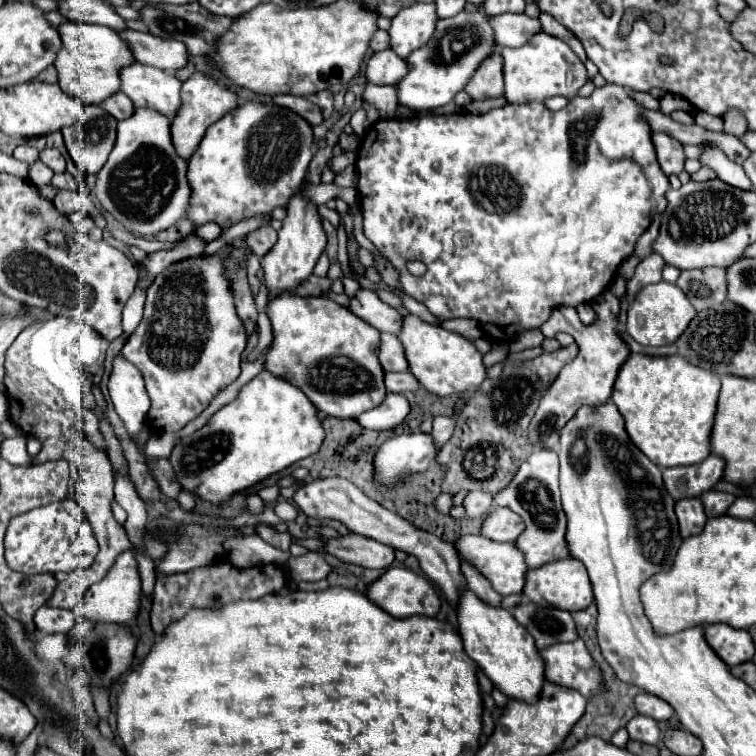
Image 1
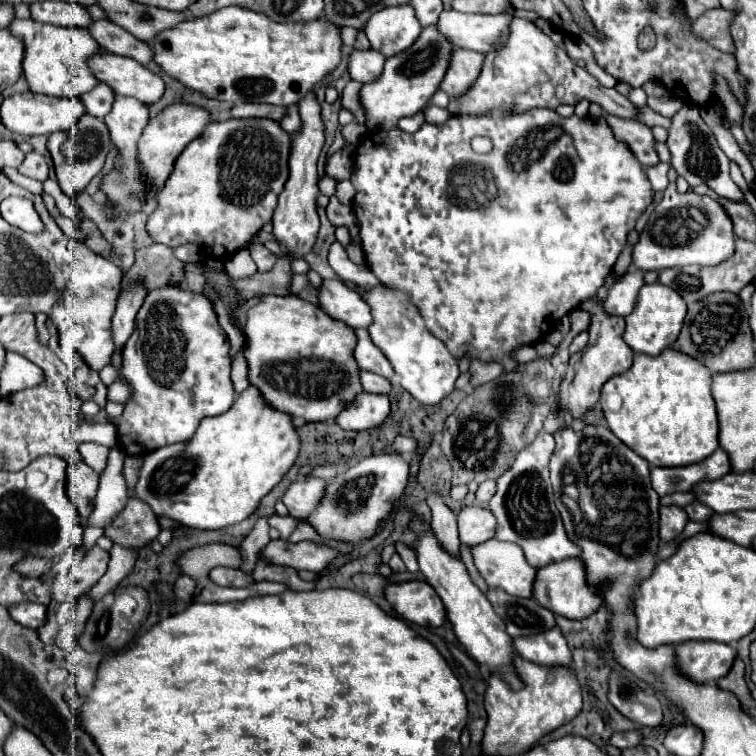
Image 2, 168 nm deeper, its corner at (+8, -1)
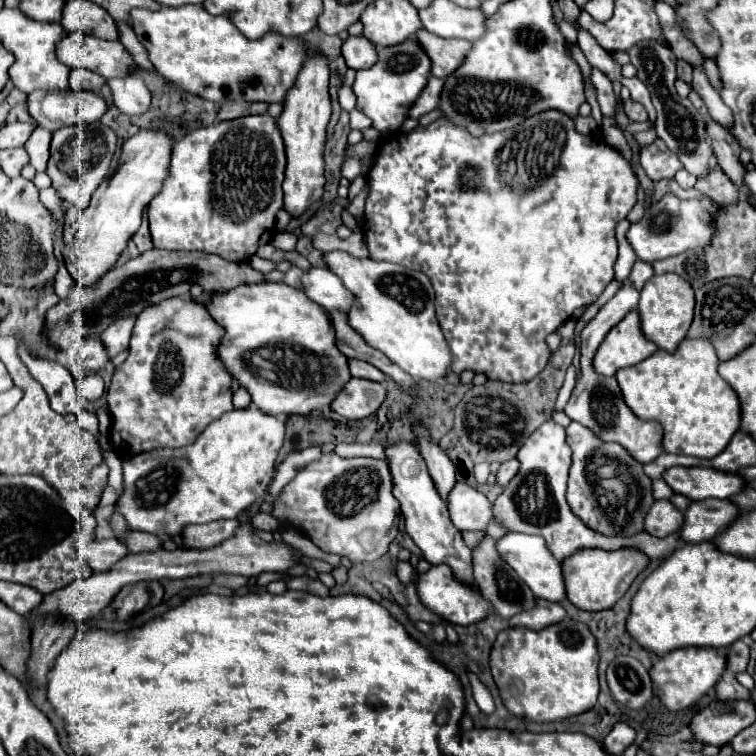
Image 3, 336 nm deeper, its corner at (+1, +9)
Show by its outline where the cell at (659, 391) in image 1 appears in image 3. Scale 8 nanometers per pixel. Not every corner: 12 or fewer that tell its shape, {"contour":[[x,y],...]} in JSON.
{"contour":[[714,346],[618,370],[670,454],[714,458],[740,426]]}

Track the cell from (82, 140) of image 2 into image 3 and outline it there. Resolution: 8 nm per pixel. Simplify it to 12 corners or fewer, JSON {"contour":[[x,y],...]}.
{"contour":[[66,126],[52,134],[48,176],[84,210],[108,174],[112,128]]}

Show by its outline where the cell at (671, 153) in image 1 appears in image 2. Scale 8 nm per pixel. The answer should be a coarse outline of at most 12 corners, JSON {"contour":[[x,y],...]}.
{"contour":[[605,114],[615,138],[643,166],[659,162],[649,126]]}

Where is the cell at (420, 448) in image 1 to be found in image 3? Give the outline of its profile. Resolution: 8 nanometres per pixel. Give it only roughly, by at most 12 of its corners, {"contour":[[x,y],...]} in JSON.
{"contour":[[386,460],[302,468],[272,514],[318,548],[372,562],[396,538]]}

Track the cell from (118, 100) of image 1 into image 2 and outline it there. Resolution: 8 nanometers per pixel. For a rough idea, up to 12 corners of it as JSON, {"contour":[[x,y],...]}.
{"contour":[[97,84],[81,96],[87,114],[105,118],[115,94]]}

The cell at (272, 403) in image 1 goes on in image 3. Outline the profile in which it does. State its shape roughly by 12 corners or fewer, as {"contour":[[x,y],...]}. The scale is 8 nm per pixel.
{"contour":[[226,412],[124,460],[118,512],[174,536],[266,496],[286,418]]}

